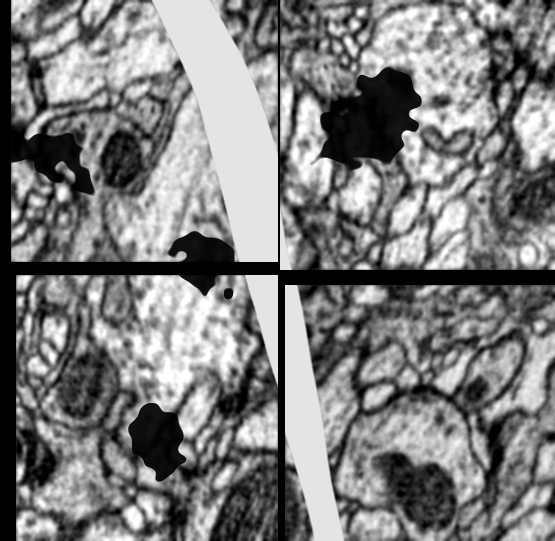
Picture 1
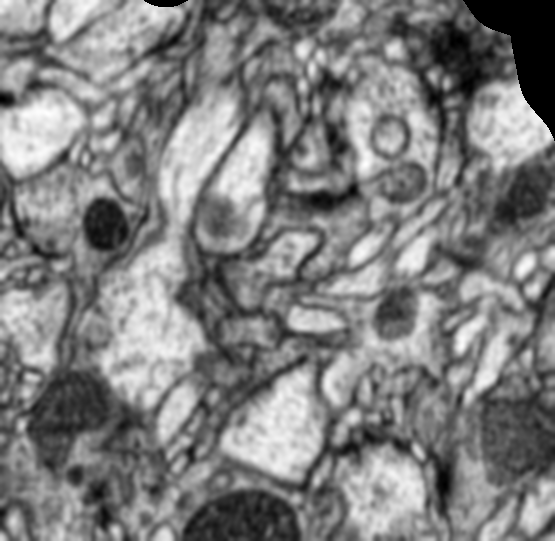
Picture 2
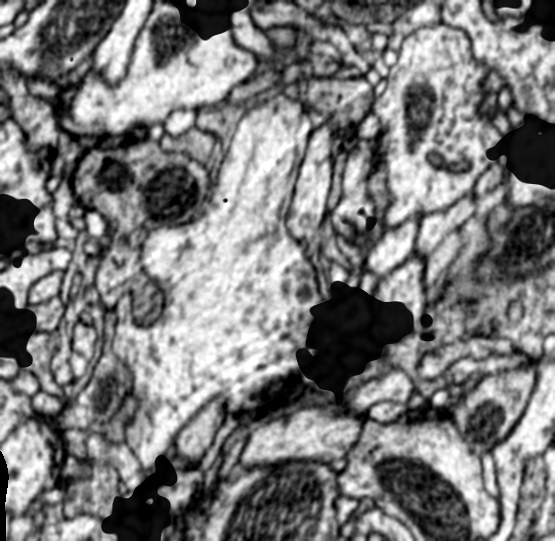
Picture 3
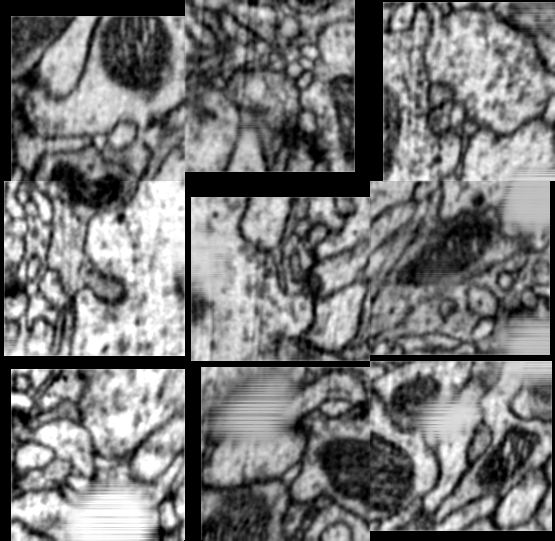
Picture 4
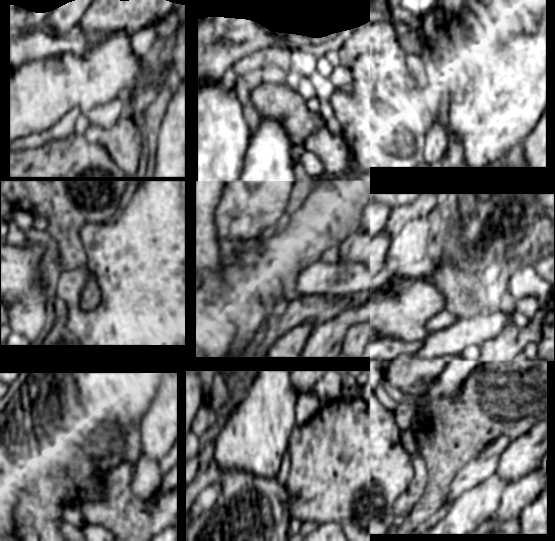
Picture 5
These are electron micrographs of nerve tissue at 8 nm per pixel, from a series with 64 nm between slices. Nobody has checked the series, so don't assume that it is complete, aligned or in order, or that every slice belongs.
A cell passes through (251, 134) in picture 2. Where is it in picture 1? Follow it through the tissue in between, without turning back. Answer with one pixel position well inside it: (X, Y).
(311, 162)

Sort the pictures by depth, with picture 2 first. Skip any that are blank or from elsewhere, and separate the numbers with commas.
2, 5, 1, 3, 4

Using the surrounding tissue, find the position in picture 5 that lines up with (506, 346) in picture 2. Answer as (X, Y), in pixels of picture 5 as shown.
(507, 348)

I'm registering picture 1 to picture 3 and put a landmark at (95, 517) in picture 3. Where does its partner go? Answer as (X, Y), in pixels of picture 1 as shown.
(72, 505)

